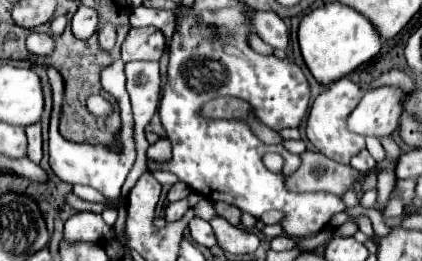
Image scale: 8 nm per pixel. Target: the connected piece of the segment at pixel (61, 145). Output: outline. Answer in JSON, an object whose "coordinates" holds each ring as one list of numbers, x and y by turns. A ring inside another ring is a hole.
{"coordinates":[[125,91,123,95,117,95,117,97,119,97,119,111,121,111,121,121,123,121,123,151,121,153,113,153,107,147,79,145,79,143,61,139,59,119,55,119,53,113,51,113,51,123,49,123,49,165,53,173,69,185,89,185,101,191,109,199,119,197,121,185,125,183,125,177,135,163,135,137,133,137,135,123,129,123,131,117,129,117,129,101,125,97]]}

